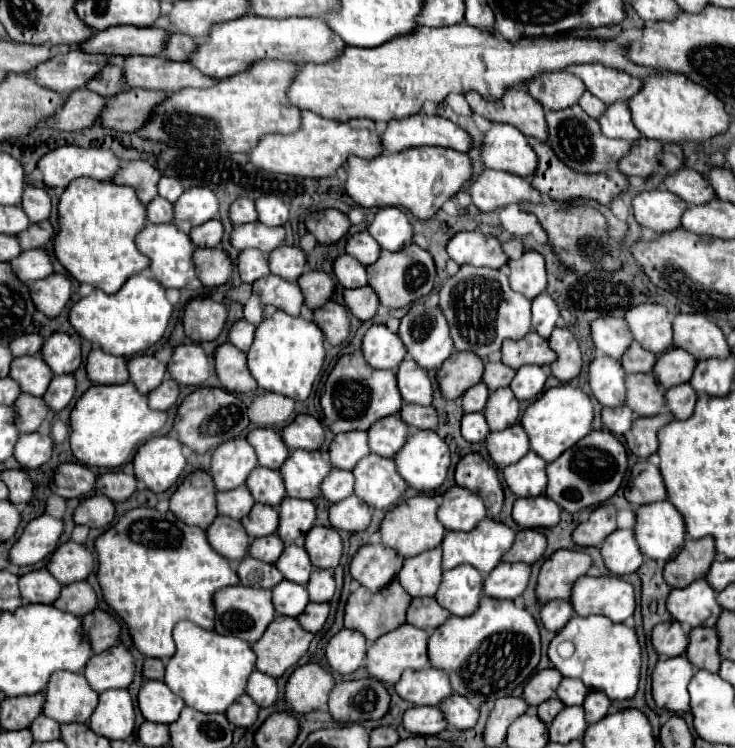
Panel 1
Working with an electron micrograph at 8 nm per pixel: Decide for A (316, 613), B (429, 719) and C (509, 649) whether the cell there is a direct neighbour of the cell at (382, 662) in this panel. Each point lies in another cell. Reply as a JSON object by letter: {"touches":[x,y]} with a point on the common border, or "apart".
{"A":"apart","B":"apart","C":{"touches":[426,649]}}

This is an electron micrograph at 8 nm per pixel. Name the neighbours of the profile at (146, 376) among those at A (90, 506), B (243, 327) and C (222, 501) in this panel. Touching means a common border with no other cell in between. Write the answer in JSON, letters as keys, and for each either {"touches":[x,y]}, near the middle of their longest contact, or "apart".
{"A":"apart","B":"apart","C":"apart"}

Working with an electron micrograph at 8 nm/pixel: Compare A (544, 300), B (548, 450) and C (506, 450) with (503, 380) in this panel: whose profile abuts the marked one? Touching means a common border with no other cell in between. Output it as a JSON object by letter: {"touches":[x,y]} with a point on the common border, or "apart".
{"A":"apart","B":"apart","C":"apart"}

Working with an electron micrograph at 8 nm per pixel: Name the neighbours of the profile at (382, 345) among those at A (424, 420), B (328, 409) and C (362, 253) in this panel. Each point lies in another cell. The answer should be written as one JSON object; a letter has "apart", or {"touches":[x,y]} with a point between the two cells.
{"A":"apart","B":{"touches":[372,366]},"C":"apart"}

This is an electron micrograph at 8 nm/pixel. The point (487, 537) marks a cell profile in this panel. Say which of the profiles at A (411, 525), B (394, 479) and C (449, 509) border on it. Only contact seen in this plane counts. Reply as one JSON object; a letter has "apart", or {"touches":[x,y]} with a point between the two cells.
{"A":{"touches":[443,538]},"B":"apart","C":{"touches":[468,530]}}

